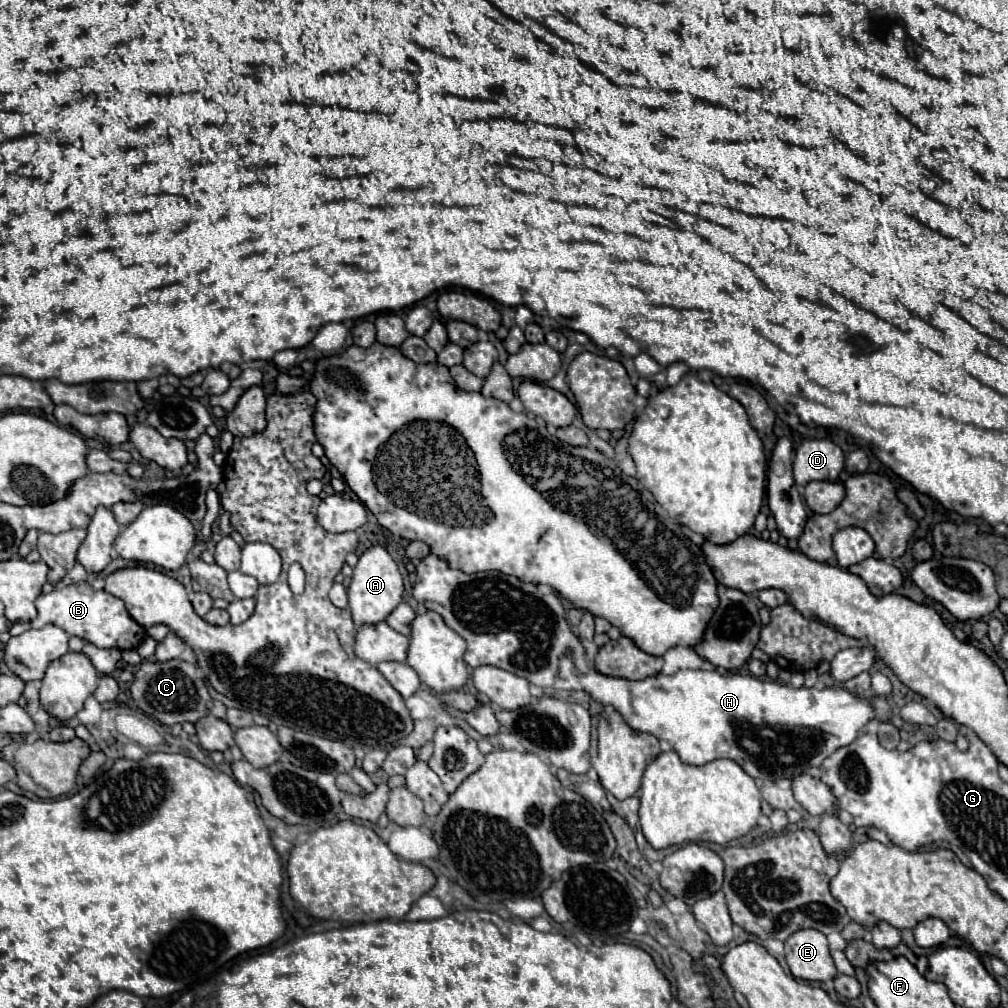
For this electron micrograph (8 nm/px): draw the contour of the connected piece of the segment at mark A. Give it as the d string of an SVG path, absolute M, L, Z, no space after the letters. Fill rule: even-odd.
M380 545L370 547L358 559L358 565L354 567L354 575L348 585L348 607L352 613L354 625L362 627L368 623L384 621L390 615L390 611L394 611L394 607L398 607L398 603L402 601L402 591L404 591L402 575L398 571L398 565L394 563L394 559Z

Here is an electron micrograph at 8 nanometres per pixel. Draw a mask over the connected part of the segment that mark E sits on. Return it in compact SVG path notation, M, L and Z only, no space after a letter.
M802 929L786 941L786 963L796 979L830 981L838 975L828 951L826 935L814 929Z

